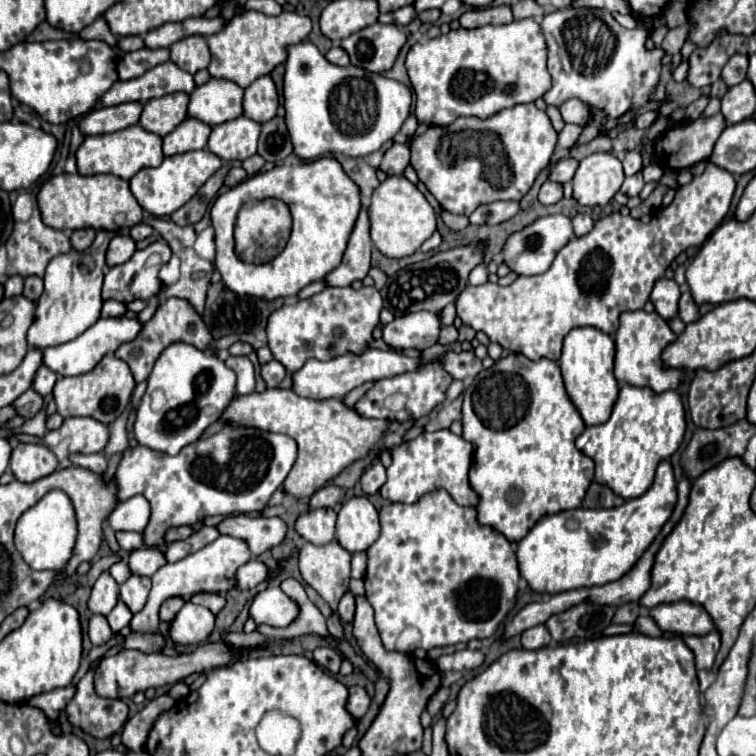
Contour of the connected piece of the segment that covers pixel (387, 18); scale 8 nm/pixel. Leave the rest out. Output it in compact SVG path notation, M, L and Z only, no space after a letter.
M404 6L396 12L388 12L388 14L380 14L380 22L382 24L396 24L396 26L406 26L410 20L414 18L414 8L412 6Z

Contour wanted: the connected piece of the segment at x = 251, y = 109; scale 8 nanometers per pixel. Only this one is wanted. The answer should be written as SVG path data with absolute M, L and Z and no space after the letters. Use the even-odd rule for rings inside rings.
M260 76L244 90L244 116L264 124L276 116L278 90L270 76Z

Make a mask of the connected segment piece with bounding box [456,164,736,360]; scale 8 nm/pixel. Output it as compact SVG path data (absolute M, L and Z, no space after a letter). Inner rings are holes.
M708 164L700 176L694 176L690 184L678 188L674 200L660 208L650 222L640 222L632 216L622 216L620 212L612 212L606 218L600 218L592 232L582 238L572 238L554 258L552 266L538 276L518 276L510 286L502 288L498 284L486 282L482 286L466 286L456 298L456 314L458 318L472 326L476 332L482 330L488 334L490 342L498 342L504 350L524 354L530 360L550 358L558 360L562 352L562 340L572 328L578 326L594 326L606 334L614 334L618 330L618 316L622 312L632 312L644 308L650 298L654 284L664 276L666 268L672 260L692 248L700 246L710 232L722 222L728 214L732 196L734 196L734 176L716 164Z

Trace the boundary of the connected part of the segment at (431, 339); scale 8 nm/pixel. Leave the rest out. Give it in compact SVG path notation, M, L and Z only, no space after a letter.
M422 310L394 318L390 324L382 328L382 340L398 350L426 350L438 342L440 330L440 314Z

